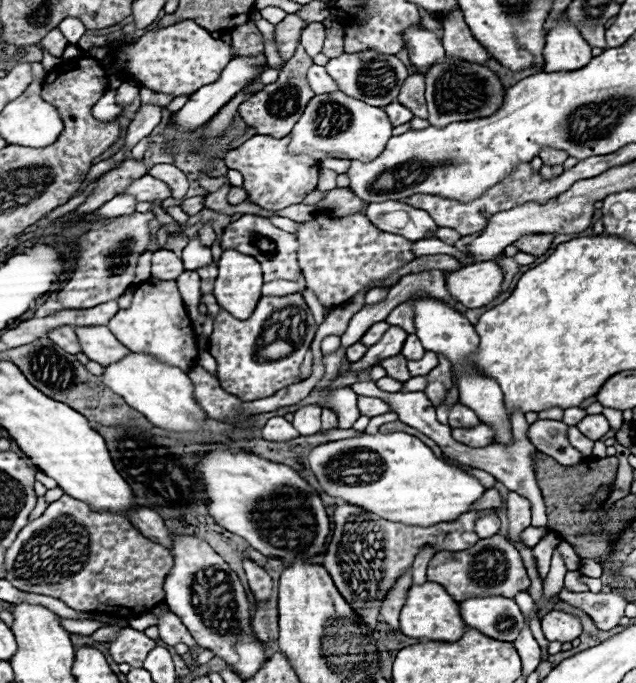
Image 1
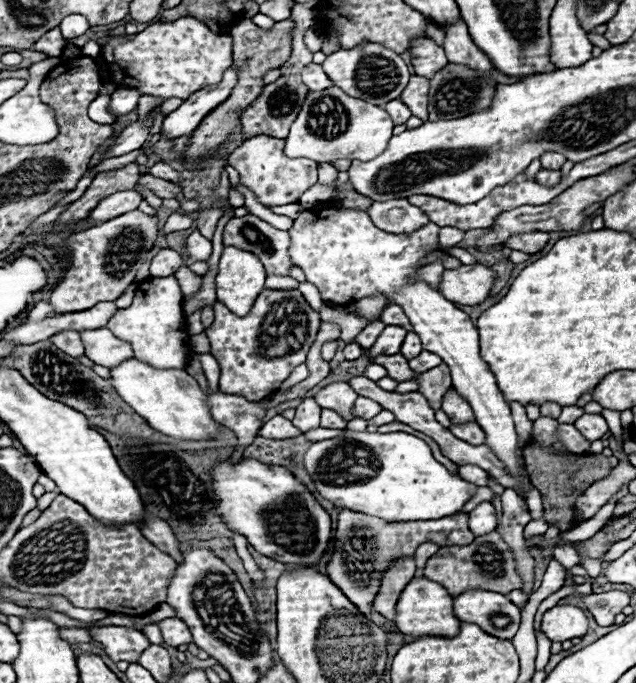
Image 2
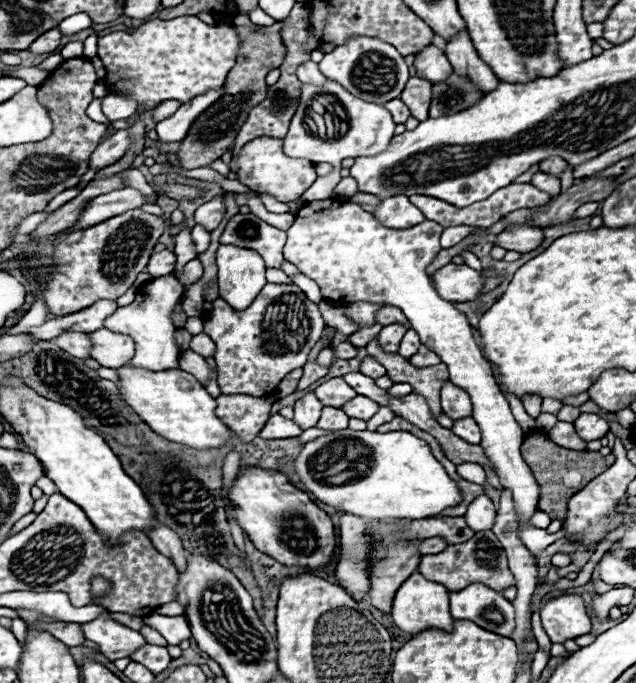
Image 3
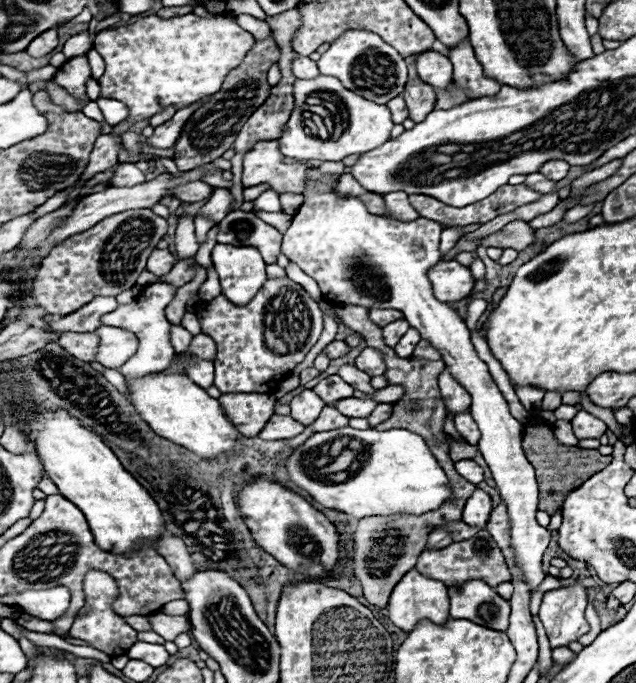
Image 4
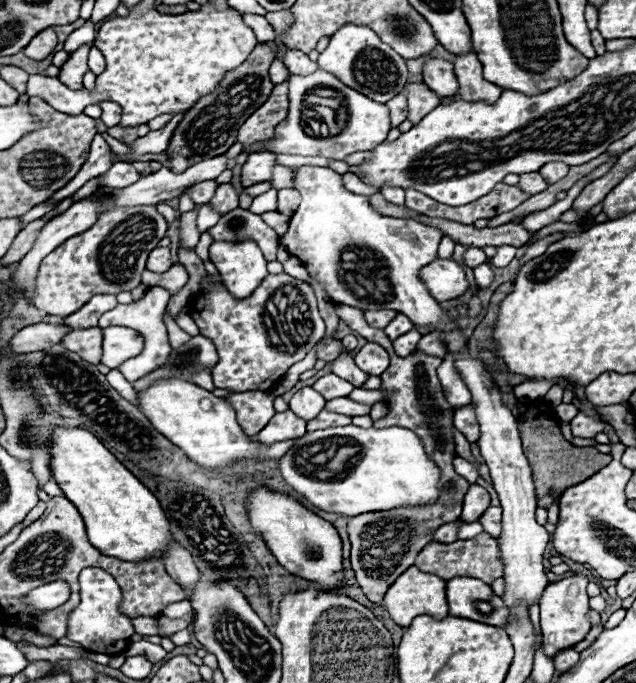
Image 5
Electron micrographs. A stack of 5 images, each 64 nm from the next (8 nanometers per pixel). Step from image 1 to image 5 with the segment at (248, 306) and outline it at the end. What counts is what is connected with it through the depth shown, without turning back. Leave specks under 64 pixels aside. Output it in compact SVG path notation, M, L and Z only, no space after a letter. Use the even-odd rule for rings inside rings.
M254 240L244 242L214 242L210 260L216 264L228 292L232 296L250 296L268 274L262 250Z

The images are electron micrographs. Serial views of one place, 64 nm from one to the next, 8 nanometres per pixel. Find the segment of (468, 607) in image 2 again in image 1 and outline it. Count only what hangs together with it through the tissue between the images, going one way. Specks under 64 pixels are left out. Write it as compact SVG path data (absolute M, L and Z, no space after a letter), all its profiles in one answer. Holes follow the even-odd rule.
M474 596L460 602L462 620L478 628L486 636L494 636L496 640L514 642L524 626L524 616L512 598L504 596ZM504 618L512 618L514 626L510 630L498 630L496 624Z

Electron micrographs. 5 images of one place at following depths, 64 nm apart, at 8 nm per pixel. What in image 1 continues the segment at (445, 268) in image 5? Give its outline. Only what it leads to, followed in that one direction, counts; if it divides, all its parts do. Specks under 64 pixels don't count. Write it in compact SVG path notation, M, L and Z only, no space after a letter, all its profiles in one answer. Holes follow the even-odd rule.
M496 262L468 264L446 276L450 296L466 308L480 308L500 294L502 272Z

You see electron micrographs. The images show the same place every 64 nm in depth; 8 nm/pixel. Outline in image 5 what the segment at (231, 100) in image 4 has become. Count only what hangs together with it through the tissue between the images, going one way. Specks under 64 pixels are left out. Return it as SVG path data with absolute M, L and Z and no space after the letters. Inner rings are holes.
M258 44L244 64L226 72L222 82L216 86L216 90L202 96L184 114L182 122L176 126L176 130L170 138L168 150L166 150L172 172L184 172L190 164L196 164L198 160L206 160L210 156L220 156L236 142L238 128L246 122L246 118L252 116L254 110L260 108L260 104L264 104L268 100L268 96L274 88L274 84L270 84L270 78L268 78L268 68L274 58L276 58L276 54L266 44Z

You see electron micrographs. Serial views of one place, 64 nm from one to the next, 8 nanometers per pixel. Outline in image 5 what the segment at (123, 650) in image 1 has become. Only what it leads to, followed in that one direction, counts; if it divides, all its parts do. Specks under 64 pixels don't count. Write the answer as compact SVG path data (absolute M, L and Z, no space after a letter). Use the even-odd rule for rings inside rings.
M84 568L78 580L80 580L80 604L68 614L66 636L92 652L108 656L120 654L130 644L130 636L136 634L132 618L120 612L120 602L122 602L120 586L108 572L100 568Z

